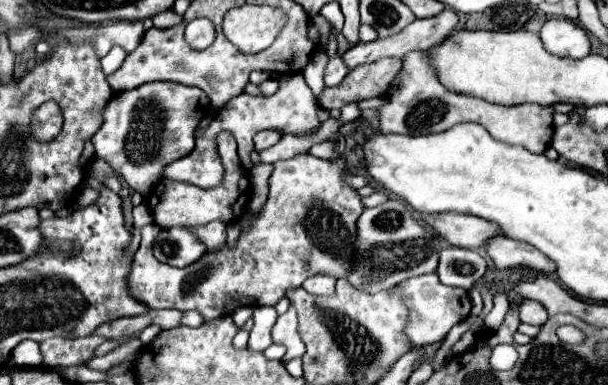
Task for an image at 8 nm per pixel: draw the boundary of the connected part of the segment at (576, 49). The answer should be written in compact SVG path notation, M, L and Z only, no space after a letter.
M550 18L540 30L540 38L544 48L554 56L584 58L590 54L590 38L586 30L566 18Z

